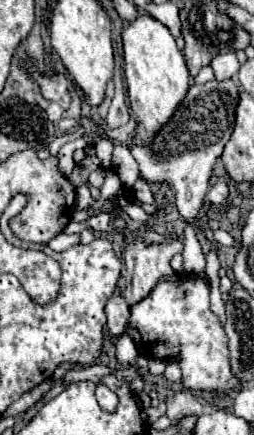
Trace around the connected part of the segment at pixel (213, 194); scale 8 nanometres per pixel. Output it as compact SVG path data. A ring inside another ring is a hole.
M216 173L218 181L208 189L208 199L214 203L214 205L224 205L226 199L228 199L228 183L226 183L226 177L224 173Z

